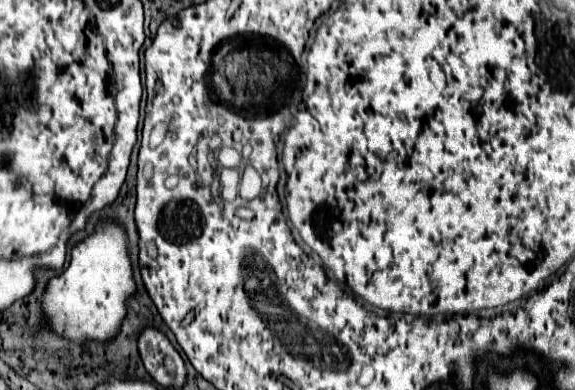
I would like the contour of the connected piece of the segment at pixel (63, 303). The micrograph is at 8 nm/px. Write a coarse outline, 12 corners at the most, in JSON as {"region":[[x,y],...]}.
{"region":[[103,222],[49,282],[43,314],[77,344],[117,334],[133,292],[125,232]]}

